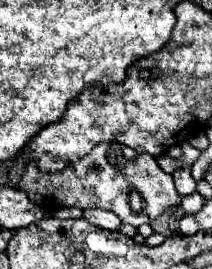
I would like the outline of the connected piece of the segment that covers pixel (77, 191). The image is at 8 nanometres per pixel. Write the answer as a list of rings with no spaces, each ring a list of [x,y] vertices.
[[[100,142],[84,158],[56,172],[40,172],[34,162],[28,162],[20,174],[18,190],[26,192],[30,200],[48,210],[64,206],[76,206],[82,210],[100,208],[114,212],[124,224],[132,226],[150,224],[164,210],[178,206],[182,200],[174,188],[172,176],[158,166],[154,156],[138,154],[136,150],[116,142]]]

